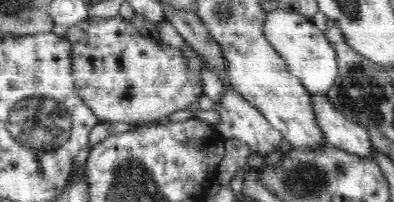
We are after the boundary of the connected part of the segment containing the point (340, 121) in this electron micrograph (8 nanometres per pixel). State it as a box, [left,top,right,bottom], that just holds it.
[311,92,373,159]

